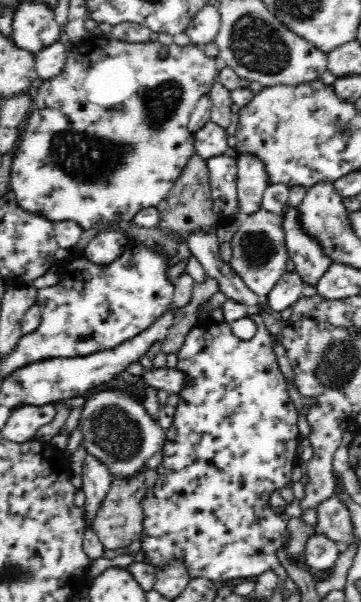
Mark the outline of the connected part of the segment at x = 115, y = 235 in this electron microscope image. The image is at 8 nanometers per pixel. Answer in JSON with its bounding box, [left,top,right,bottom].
[83,232,129,265]

